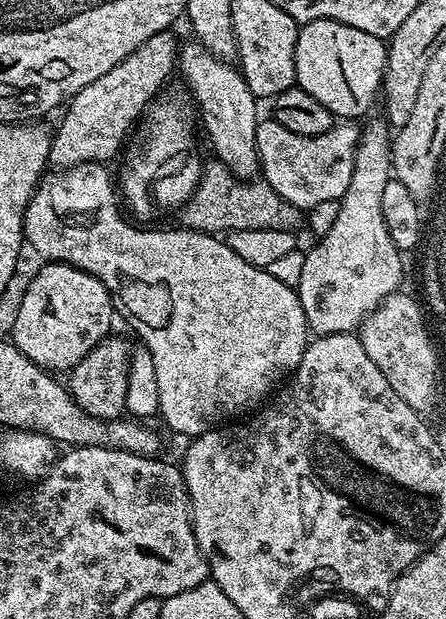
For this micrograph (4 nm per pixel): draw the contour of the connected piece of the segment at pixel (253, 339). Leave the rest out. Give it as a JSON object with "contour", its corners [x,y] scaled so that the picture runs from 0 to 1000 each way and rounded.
{"contour":[[[197,260],[184,267],[164,267],[157,273],[143,276],[110,276],[94,284],[83,296],[83,305],[67,321],[63,334],[56,336],[52,383],[63,401],[67,396],[87,414],[101,415],[92,418],[103,423],[166,428],[173,435],[195,438],[204,444],[213,444],[240,464],[240,470],[253,478],[260,498],[269,504],[271,499],[280,504],[291,528],[316,543],[314,556],[330,567],[339,567],[339,580],[348,580],[348,607],[352,607],[357,617],[357,658],[361,659],[357,674],[359,679],[370,679],[374,691],[408,700],[415,709],[430,709],[464,698],[466,693],[489,691],[556,669],[561,664],[574,662],[641,611],[666,598],[684,572],[684,561],[697,549],[693,523],[679,502],[679,489],[666,480],[664,465],[643,457],[626,457],[626,451],[617,451],[617,444],[608,444],[601,435],[583,435],[563,425],[554,425],[554,418],[536,418],[536,412],[527,412],[527,405],[518,405],[513,394],[493,381],[448,376],[413,367],[395,367],[397,370],[316,367],[325,370],[305,370],[296,363],[296,360],[300,362],[296,355],[289,355],[291,359],[280,357],[283,346],[267,330],[267,312],[258,304],[256,288],[251,292],[235,273],[242,271],[233,265]]]}

